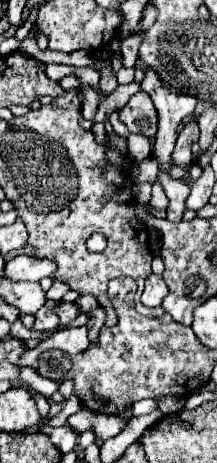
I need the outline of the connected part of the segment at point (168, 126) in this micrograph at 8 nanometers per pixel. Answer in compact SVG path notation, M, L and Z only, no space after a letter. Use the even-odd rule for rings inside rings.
M145 68L145 78L141 90L151 96L159 114L159 130L155 136L155 158L161 168L171 166L171 152L177 138L177 124L195 112L197 98L179 98L177 92L167 88L159 74L151 68Z

